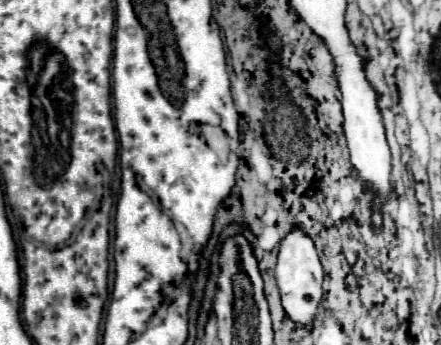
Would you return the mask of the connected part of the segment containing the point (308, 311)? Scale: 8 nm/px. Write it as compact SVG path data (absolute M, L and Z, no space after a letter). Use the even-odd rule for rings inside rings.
M294 225L290 233L278 243L278 263L274 267L274 277L282 295L282 307L300 327L312 327L312 321L318 313L318 305L322 299L322 265L312 237L300 227Z

